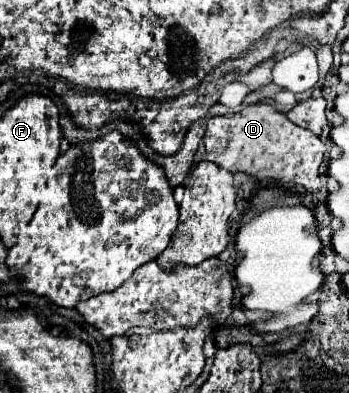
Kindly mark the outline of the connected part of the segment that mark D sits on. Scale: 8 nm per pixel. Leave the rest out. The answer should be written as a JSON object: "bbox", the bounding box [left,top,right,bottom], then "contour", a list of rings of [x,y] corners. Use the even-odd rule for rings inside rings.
{"bbox":[204,103,324,191],"contour":[[[252,103],[234,115],[210,117],[206,123],[204,145],[206,159],[230,173],[244,171],[258,179],[282,179],[302,185],[308,191],[318,191],[322,187],[318,169],[324,159],[324,145],[320,137],[296,123],[290,123],[284,113],[276,111],[268,103]]]}

